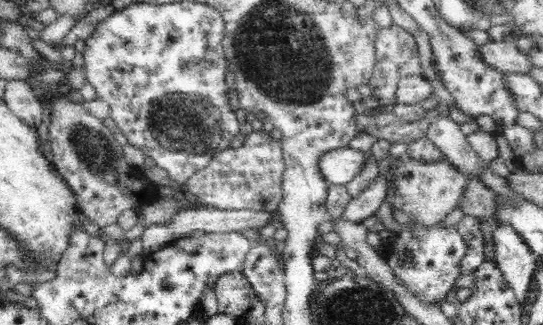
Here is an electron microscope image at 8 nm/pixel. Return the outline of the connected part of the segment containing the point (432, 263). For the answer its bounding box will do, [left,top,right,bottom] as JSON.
[382,224,466,306]

